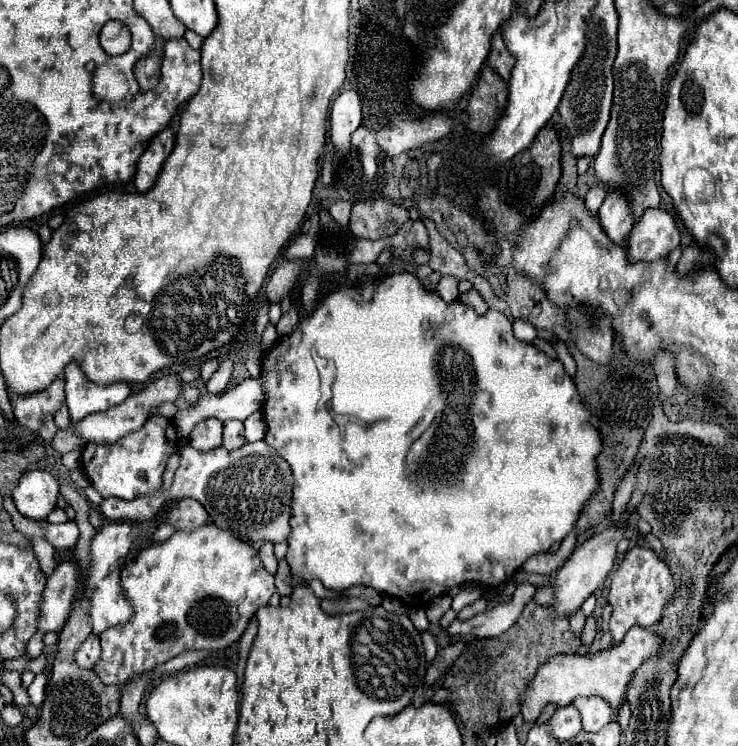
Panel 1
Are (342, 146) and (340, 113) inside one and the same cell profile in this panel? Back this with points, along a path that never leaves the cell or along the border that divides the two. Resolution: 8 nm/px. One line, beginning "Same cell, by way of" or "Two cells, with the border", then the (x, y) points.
Same cell, by way of (340, 130)

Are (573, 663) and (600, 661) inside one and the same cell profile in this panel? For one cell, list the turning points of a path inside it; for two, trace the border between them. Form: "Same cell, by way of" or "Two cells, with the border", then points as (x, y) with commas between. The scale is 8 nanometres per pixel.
Same cell, by way of (587, 667)

